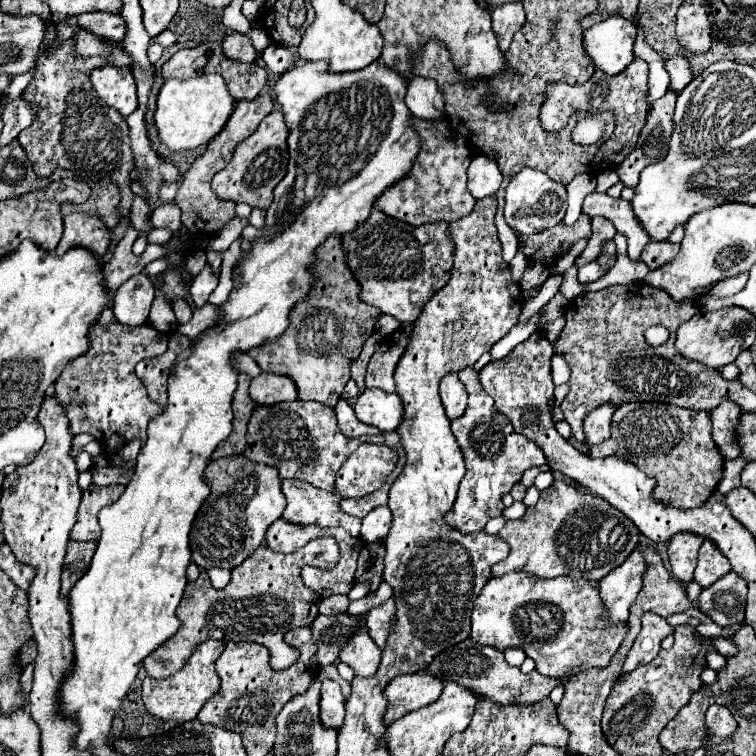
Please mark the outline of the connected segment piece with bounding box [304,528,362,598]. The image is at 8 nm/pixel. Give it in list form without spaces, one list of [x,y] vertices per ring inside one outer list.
[[[332,528],[332,536],[336,538],[342,550],[338,566],[332,570],[318,570],[312,566],[304,568],[304,584],[310,590],[314,590],[320,598],[328,598],[334,594],[348,594],[352,590],[358,548],[362,546],[360,538],[350,536],[350,532],[342,528]]]

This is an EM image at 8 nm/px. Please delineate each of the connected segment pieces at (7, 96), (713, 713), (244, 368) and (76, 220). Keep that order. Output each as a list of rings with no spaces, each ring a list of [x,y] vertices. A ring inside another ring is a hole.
[[[34,69],[28,71],[26,74],[15,76],[12,82],[3,92],[2,96],[4,101],[8,102],[21,95],[27,88],[28,84],[30,84],[33,77],[34,77]]]
[[[710,706],[706,712],[706,724],[710,730],[710,742],[720,744],[724,738],[728,738],[736,730],[736,720],[724,706]]]
[[[246,354],[236,356],[236,358],[234,358],[234,364],[236,364],[236,368],[238,368],[240,372],[246,372],[246,374],[250,374],[250,376],[258,376],[258,374],[262,372],[260,366],[258,366],[250,356],[246,356]]]
[[[72,212],[70,216],[64,216],[64,236],[58,242],[56,254],[62,256],[74,246],[82,246],[104,256],[110,246],[110,230],[94,214]]]

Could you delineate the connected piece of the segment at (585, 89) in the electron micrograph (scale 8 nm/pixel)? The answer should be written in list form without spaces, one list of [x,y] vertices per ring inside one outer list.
[[[634,58],[632,64],[616,74],[616,76],[608,76],[602,70],[596,70],[594,76],[590,78],[590,82],[582,84],[582,86],[568,86],[568,84],[554,84],[548,90],[548,98],[542,104],[542,126],[546,130],[562,130],[568,124],[568,118],[576,112],[576,110],[586,110],[586,112],[604,112],[610,110],[616,116],[616,130],[614,136],[604,142],[604,146],[600,148],[596,162],[606,160],[610,166],[618,166],[628,154],[630,150],[634,150],[638,134],[646,122],[646,112],[648,112],[648,102],[646,102],[646,94],[648,94],[648,64],[640,58]]]

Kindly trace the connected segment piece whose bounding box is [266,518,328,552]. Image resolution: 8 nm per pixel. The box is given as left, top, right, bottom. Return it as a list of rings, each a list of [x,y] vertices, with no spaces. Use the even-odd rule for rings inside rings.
[[[276,520],[268,532],[266,532],[266,546],[274,552],[296,552],[300,546],[310,542],[312,538],[324,536],[328,530],[322,530],[320,526],[302,528],[298,524],[288,524],[286,520]]]

